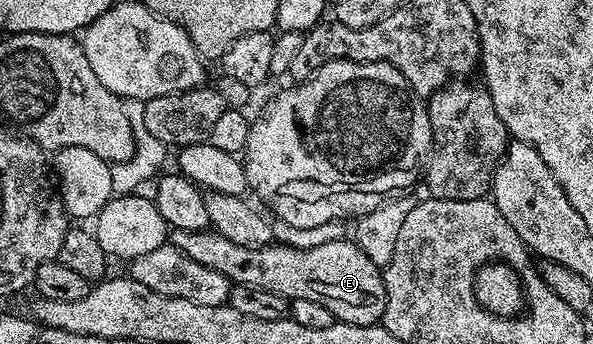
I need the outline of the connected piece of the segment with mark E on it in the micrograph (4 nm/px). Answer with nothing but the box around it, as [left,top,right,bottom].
[170,229,386,326]

